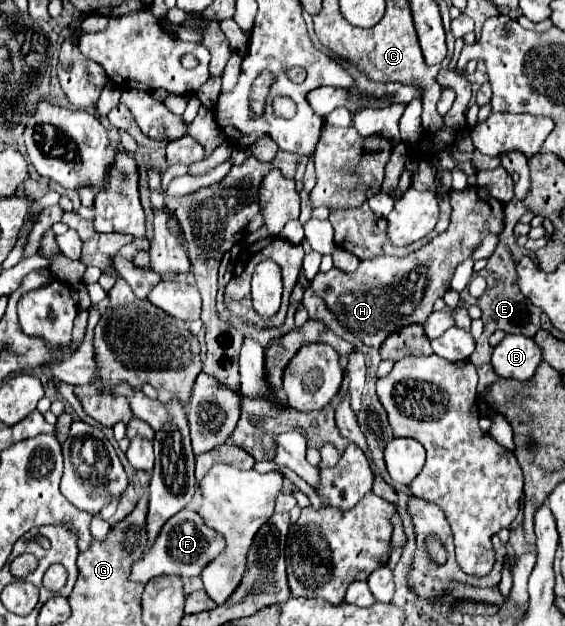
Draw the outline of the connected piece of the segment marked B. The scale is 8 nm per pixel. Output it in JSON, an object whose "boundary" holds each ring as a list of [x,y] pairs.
{"boundary":[[[508,334],[492,352],[492,368],[500,378],[530,380],[542,362],[540,346],[522,334]]]}

